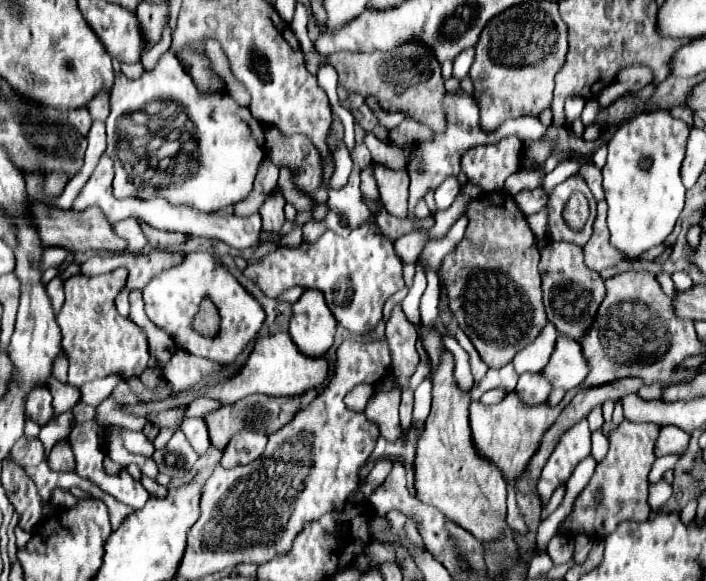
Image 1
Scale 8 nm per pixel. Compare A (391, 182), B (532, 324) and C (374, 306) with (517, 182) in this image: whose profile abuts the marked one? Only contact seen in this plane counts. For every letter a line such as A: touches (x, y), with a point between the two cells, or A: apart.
A: apart
B: touches (508, 192)
C: apart

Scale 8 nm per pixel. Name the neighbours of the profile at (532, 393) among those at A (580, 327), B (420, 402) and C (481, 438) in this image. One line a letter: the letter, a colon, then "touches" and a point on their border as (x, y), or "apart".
A: apart
B: apart
C: touches (524, 403)

